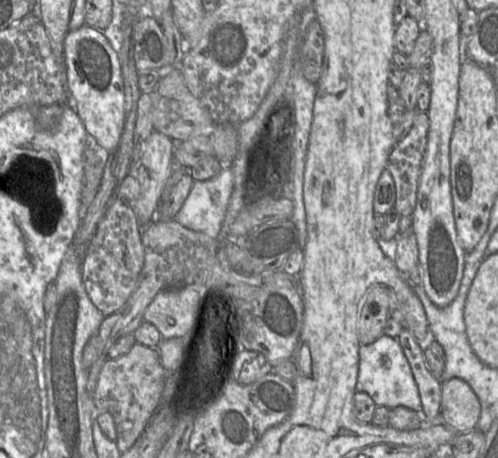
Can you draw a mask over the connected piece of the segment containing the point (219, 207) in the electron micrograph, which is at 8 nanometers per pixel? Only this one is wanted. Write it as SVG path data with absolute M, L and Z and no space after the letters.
M223 166L211 179L194 181L174 220L190 230L220 238L233 188L234 175L230 166Z

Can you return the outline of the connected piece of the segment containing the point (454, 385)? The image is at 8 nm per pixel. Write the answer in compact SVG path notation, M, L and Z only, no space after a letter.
M460 378L442 382L441 421L456 433L477 429L481 414L479 398Z

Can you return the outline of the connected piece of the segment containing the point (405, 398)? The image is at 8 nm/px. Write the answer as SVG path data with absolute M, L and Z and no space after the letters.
M383 334L371 344L360 345L358 353L356 391L367 393L376 406L385 406L390 409L402 406L422 414L418 386L397 338Z

